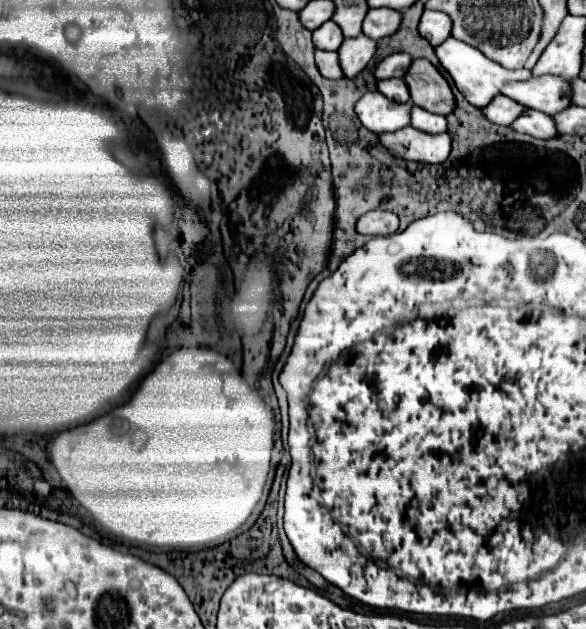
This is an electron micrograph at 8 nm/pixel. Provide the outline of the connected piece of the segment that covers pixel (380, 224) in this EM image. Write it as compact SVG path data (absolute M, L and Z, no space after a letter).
M380 209L364 213L356 223L356 231L370 237L392 235L396 233L396 229L398 229L398 217L390 211L380 211Z

